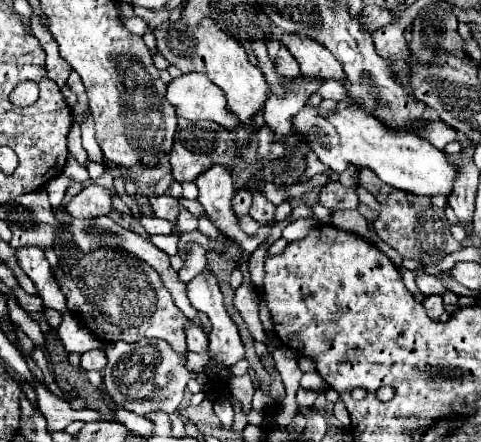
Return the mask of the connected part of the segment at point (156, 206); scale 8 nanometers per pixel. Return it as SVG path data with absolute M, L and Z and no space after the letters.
M150 195L150 205L152 205L152 211L156 213L156 217L162 217L162 219L166 219L170 223L174 223L178 213L180 213L178 201L174 197L170 197L170 195L160 195L160 197Z

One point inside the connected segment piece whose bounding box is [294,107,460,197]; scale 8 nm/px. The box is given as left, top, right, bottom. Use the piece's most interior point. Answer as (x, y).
(404, 160)

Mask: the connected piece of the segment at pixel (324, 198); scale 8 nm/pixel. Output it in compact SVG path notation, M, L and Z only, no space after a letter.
M330 181L320 191L320 203L324 207L328 207L330 211L336 211L336 209L356 209L358 207L356 187L344 187L338 181Z

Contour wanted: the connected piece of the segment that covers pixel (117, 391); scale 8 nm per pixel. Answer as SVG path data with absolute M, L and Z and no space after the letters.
M140 339L136 343L116 341L106 345L108 365L104 369L104 385L106 393L118 407L128 409L136 415L150 415L152 411L164 409L166 413L174 413L182 395L178 389L186 389L192 371L186 369L186 355L178 355L172 345L164 339Z

